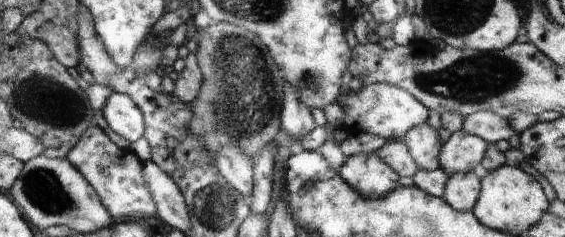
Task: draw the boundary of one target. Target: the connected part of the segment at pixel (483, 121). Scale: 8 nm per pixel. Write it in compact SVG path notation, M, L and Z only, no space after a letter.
M478 111L465 118L462 130L477 135L486 140L486 143L495 144L500 139L510 139L515 135L507 118L500 117L491 111Z

